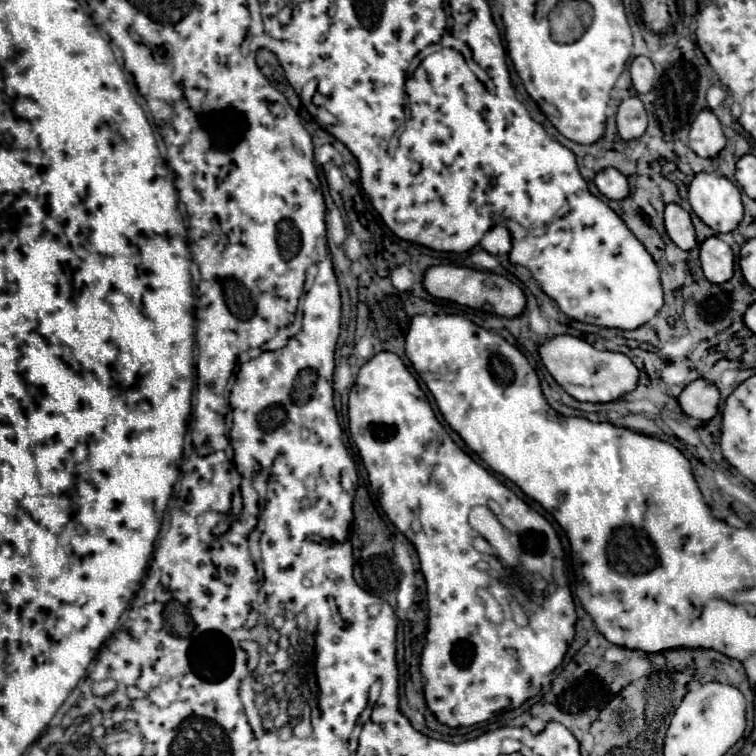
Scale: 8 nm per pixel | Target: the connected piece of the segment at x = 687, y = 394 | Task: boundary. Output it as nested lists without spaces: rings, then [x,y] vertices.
[[[700,378],[700,380],[690,382],[682,390],[682,394],[678,396],[678,402],[680,402],[680,408],[684,410],[684,414],[706,422],[716,414],[720,394],[714,384]]]

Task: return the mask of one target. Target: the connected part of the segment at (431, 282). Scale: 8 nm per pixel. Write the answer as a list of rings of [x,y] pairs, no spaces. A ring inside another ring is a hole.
[[[438,264],[438,266],[430,266],[424,272],[424,288],[428,294],[432,294],[434,298],[442,298],[442,300],[450,300],[474,310],[492,310],[498,316],[506,316],[506,318],[514,318],[524,310],[526,298],[524,292],[512,284],[510,280],[506,280],[500,274],[494,272],[480,272],[474,268],[466,268],[466,266],[450,266],[450,264]]]

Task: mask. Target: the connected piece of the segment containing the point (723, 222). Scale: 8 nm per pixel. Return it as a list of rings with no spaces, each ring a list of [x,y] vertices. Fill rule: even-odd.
[[[696,174],[688,188],[688,200],[696,216],[714,232],[732,232],[742,220],[740,192],[724,176]]]

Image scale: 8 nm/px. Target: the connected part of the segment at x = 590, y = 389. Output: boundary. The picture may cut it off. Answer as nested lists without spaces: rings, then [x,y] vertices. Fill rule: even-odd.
[[[554,336],[538,346],[538,354],[552,378],[572,398],[582,402],[612,402],[626,392],[632,392],[638,382],[638,370],[628,356],[620,352],[596,350],[588,342],[574,336]]]

